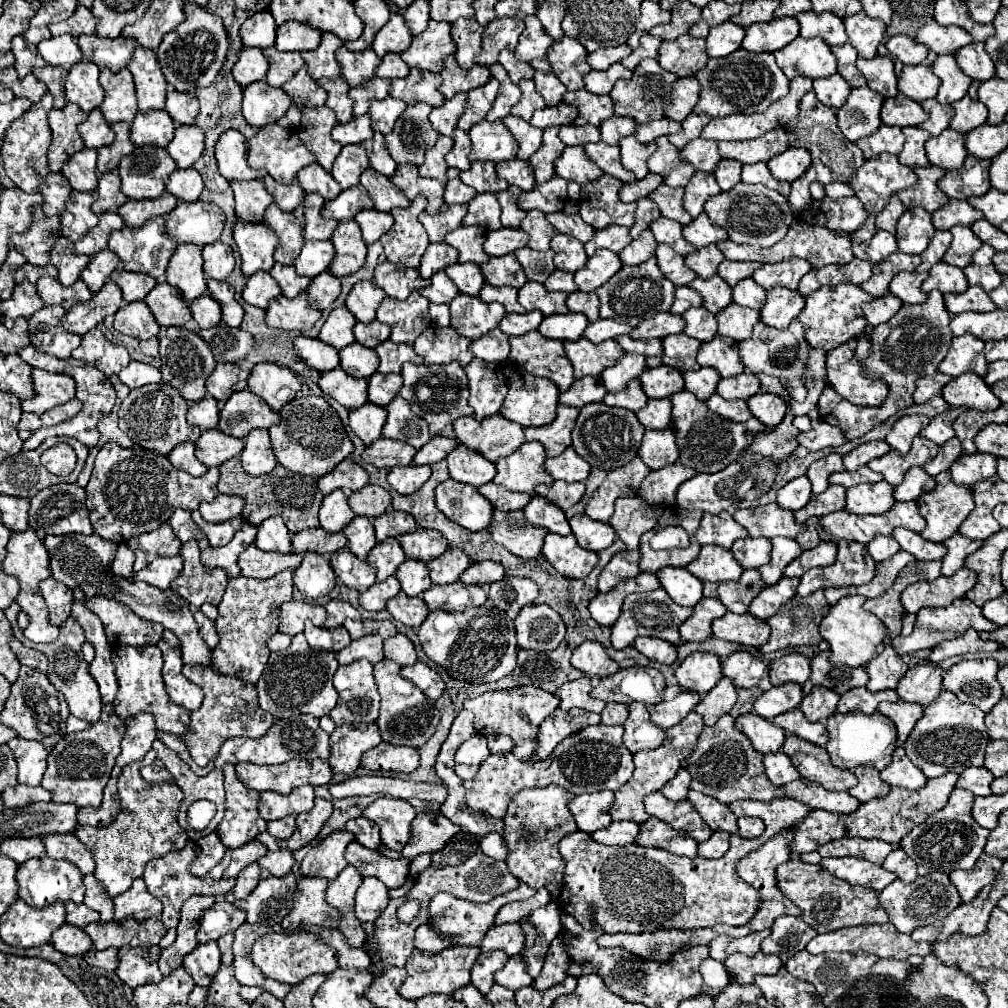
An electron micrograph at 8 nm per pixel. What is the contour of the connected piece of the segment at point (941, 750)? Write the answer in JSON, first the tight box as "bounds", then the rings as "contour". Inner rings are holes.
{"bounds":[904,691,988,777],"contour":[[[942,691],[942,695],[924,709],[924,717],[914,725],[904,749],[926,777],[940,777],[950,771],[962,773],[968,767],[982,767],[988,741],[984,711],[970,703],[962,703],[952,691]]]}

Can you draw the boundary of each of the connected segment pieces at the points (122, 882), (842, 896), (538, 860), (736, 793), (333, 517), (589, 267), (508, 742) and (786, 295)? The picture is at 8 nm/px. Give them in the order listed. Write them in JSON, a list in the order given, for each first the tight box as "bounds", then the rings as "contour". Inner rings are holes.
[{"bounds":[76,763,188,897],"contour":[[[140,763],[128,765],[118,779],[120,813],[110,827],[94,829],[80,827],[76,837],[96,857],[96,879],[100,879],[110,897],[116,897],[130,889],[132,881],[142,877],[144,867],[170,851],[180,851],[188,843],[186,831],[178,825],[178,807],[184,799],[182,789],[176,783],[146,783],[140,775]]]},{"bounds":[776,859,888,933],"contour":[[[790,859],[788,863],[782,863],[776,869],[776,885],[778,889],[798,907],[802,909],[802,919],[816,929],[816,933],[828,933],[850,925],[870,925],[870,923],[888,923],[888,915],[882,909],[878,901],[878,893],[856,887],[846,883],[844,879],[838,879],[830,875],[820,865],[806,865],[798,859]],[[818,905],[818,913],[812,913],[812,909]]]},{"bounds":[504,785,578,889],"contour":[[[550,785],[544,789],[524,789],[518,795],[514,795],[514,799],[508,805],[508,813],[504,817],[504,839],[510,847],[510,855],[506,863],[512,875],[520,881],[526,879],[526,883],[532,889],[540,889],[548,881],[556,881],[562,885],[564,861],[560,859],[556,845],[562,837],[578,831],[576,821],[568,809],[570,799],[574,799],[574,793]]]},{"bounds":[682,715,786,805],"contour":[[[722,715],[722,717],[716,721],[714,727],[704,727],[704,729],[702,729],[694,753],[692,753],[688,759],[684,759],[682,767],[688,769],[690,775],[692,775],[692,789],[694,789],[694,791],[706,793],[706,795],[710,795],[710,797],[714,797],[714,799],[718,799],[718,801],[722,801],[722,803],[726,803],[726,805],[730,805],[730,803],[736,801],[736,799],[770,801],[770,799],[776,799],[776,797],[786,797],[786,795],[782,795],[782,787],[772,785],[770,779],[766,777],[766,773],[764,773],[764,763],[762,763],[762,755],[750,747],[750,741],[748,741],[740,731],[734,729],[734,719],[732,719],[732,715]]]},{"bounds":[320,491,354,533],"contour":[[[332,491],[330,495],[324,497],[322,507],[320,507],[320,527],[336,533],[342,531],[346,523],[354,519],[354,511],[348,505],[348,497],[342,491]]]},{"bounds":[576,251,622,291],"contour":[[[598,251],[594,257],[588,259],[588,263],[576,271],[576,283],[580,287],[580,291],[596,291],[600,285],[604,285],[612,275],[616,275],[622,267],[620,257],[614,251]]]},{"bounds":[488,735,514,753],"contour":[[[488,735],[488,747],[492,753],[500,753],[500,751],[512,751],[514,741],[506,735]]]},{"bounds":[760,287,806,329],"contour":[[[774,287],[766,295],[768,299],[760,309],[760,319],[762,323],[776,329],[786,329],[788,323],[794,321],[806,305],[806,299],[798,295],[798,291],[790,291],[784,287]]]}]

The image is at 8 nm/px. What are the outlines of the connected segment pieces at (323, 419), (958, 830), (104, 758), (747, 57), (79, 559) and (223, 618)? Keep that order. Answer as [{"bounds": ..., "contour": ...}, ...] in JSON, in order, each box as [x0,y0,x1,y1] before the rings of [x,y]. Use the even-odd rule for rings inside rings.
[{"bounds":[268,395,354,477],"contour":[[[298,395],[290,403],[286,403],[286,407],[282,407],[280,417],[280,425],[270,427],[268,431],[272,447],[276,451],[276,459],[294,473],[322,477],[330,473],[340,461],[344,461],[354,449],[338,413],[330,407],[324,397]]]},{"bounds":[900,789,988,875],"contour":[[[954,789],[946,807],[930,815],[924,823],[916,825],[900,843],[900,847],[916,861],[918,875],[928,875],[930,871],[950,873],[954,869],[970,869],[978,861],[980,853],[984,851],[988,833],[980,827],[972,817],[972,801],[974,795],[964,789]]]},{"bounds":[42,705,126,807],"contour":[[[112,705],[102,707],[102,719],[92,723],[88,729],[74,735],[64,735],[48,755],[48,767],[42,779],[42,787],[52,793],[56,803],[74,803],[78,807],[98,807],[102,791],[110,779],[114,759],[120,753],[120,741],[126,731],[122,719],[114,715]]]},{"bounds":[694,49,790,117],"contour":[[[736,49],[726,57],[710,59],[696,77],[700,79],[702,93],[694,113],[706,113],[710,117],[726,117],[732,113],[762,113],[790,89],[790,79],[786,79],[772,53],[750,53],[746,49]]]},{"bounds":[42,535,210,665],"contour":[[[44,535],[42,537],[44,547],[50,551],[50,571],[52,577],[62,581],[64,585],[72,589],[80,589],[84,593],[84,599],[92,599],[96,595],[116,599],[124,605],[128,605],[138,617],[160,623],[164,629],[172,631],[182,645],[182,659],[184,663],[198,663],[198,665],[210,665],[210,649],[204,645],[204,641],[198,635],[198,625],[192,617],[190,605],[176,595],[172,589],[158,591],[156,587],[150,587],[148,583],[140,583],[134,579],[114,579],[114,573],[108,571],[108,561],[114,559],[116,543],[104,541],[100,535]]]},{"bounds":[212,571,292,683],"contour":[[[292,571],[276,573],[270,579],[248,579],[242,575],[230,579],[224,599],[218,605],[218,619],[214,621],[220,643],[212,649],[212,663],[218,667],[220,673],[236,675],[250,683],[256,683],[260,679],[270,657],[266,641],[278,631],[280,605],[292,599],[292,587]]]}]

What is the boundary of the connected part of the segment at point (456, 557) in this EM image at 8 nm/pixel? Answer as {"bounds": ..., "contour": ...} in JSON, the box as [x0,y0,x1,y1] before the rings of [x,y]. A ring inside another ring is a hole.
{"bounds":[428,549,470,585],"contour":[[[446,549],[440,557],[428,563],[430,579],[438,585],[448,585],[460,579],[460,575],[470,567],[470,557],[460,549]]]}

